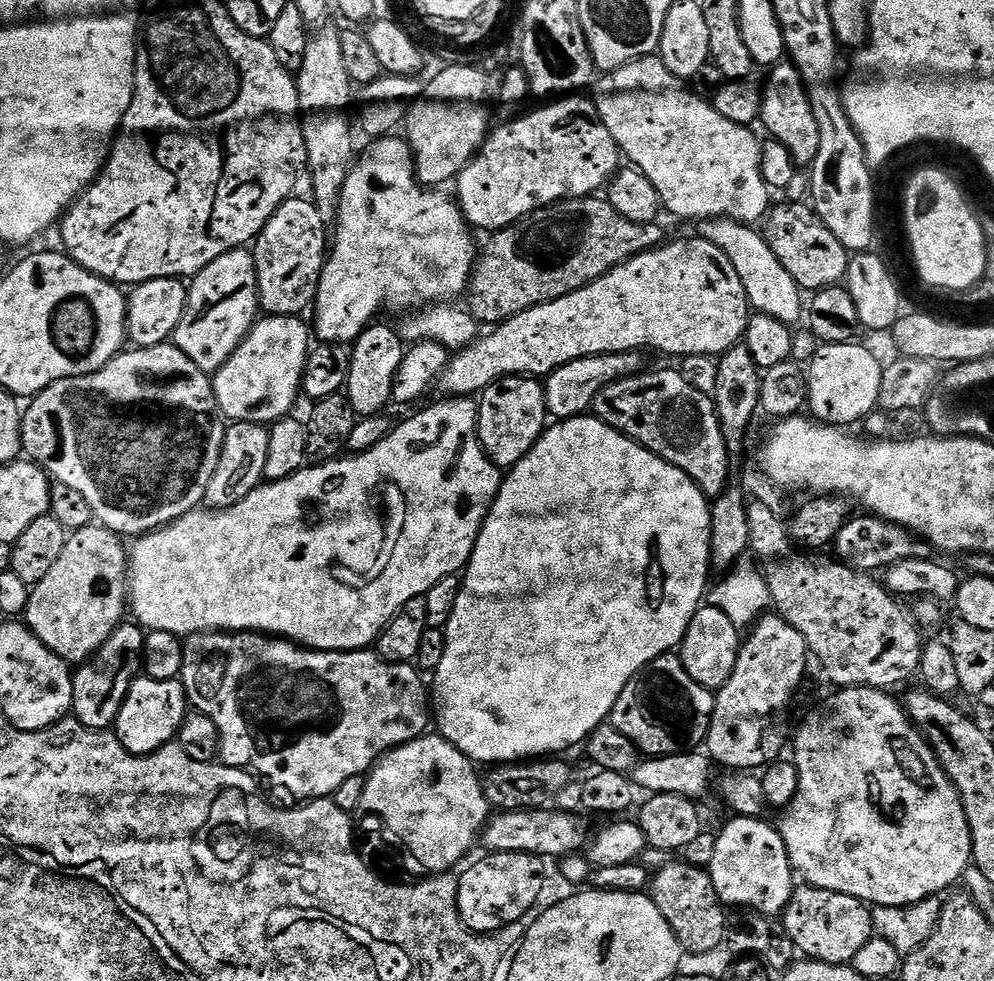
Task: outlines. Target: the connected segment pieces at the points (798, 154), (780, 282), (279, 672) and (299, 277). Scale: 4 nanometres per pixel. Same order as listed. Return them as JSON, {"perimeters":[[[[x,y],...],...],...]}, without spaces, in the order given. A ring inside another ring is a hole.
{"perimeters":[[[[781,62],[767,73],[768,85],[763,85],[762,106],[760,107],[759,123],[764,124],[767,135],[773,140],[782,142],[786,150],[794,158],[797,169],[811,169],[818,158],[820,135],[818,134],[818,118],[814,118],[812,100],[808,96],[808,85],[805,84],[802,74],[791,62]]],[[[721,218],[699,221],[698,228],[700,228],[699,239],[708,240],[714,246],[718,246],[718,250],[722,250],[726,258],[734,262],[734,270],[738,270],[738,278],[742,278],[742,286],[748,295],[749,305],[759,315],[773,316],[778,318],[778,322],[789,326],[796,326],[799,320],[801,323],[806,312],[806,300],[802,295],[802,289],[798,286],[798,282],[794,282],[794,278],[790,278],[786,266],[778,262],[774,250],[770,250],[768,241],[753,225],[739,224],[737,220]]],[[[209,630],[187,637],[184,645],[184,671],[182,683],[188,703],[203,716],[208,716],[220,731],[219,763],[227,768],[251,769],[261,781],[268,780],[272,788],[293,796],[293,801],[307,802],[335,797],[336,791],[355,776],[363,777],[371,772],[373,764],[385,756],[391,748],[402,746],[411,740],[425,735],[430,728],[430,688],[424,685],[425,677],[419,667],[412,664],[391,664],[386,662],[375,650],[359,652],[317,652],[314,648],[303,647],[291,640],[277,638],[271,634],[258,632],[221,632]]],[[[284,203],[266,222],[251,249],[256,263],[256,281],[260,307],[265,313],[304,314],[313,307],[320,272],[330,251],[330,228],[320,216],[319,208],[308,204]],[[276,295],[281,300],[272,300]]]]}

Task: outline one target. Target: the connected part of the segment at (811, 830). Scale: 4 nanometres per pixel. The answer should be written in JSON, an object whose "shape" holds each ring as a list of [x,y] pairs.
{"shape":[[[842,688],[833,691],[829,700],[824,700],[804,721],[800,729],[794,732],[794,763],[798,770],[798,794],[791,804],[783,809],[784,816],[778,821],[780,836],[786,842],[788,860],[797,873],[804,875],[804,884],[813,884],[822,890],[834,890],[838,894],[850,894],[864,904],[881,908],[882,906],[910,906],[922,902],[928,896],[944,894],[951,884],[959,885],[964,872],[973,863],[972,831],[966,818],[966,810],[960,801],[956,787],[942,770],[934,750],[928,745],[926,737],[920,733],[899,699],[879,688]]]}

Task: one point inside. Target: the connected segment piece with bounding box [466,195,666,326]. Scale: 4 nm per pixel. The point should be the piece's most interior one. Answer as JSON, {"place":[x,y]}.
{"place":[553,251]}

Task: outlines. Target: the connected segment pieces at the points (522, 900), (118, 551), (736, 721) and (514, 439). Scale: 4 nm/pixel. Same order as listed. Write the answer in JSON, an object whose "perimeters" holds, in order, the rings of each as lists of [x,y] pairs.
{"perimeters":[[[[488,852],[464,873],[459,873],[456,905],[462,922],[471,932],[495,934],[498,930],[520,924],[528,911],[536,908],[543,880],[541,857],[521,852]]],[[[99,522],[88,524],[82,530],[69,535],[56,565],[46,574],[46,578],[34,585],[30,594],[26,623],[28,629],[40,639],[58,658],[70,666],[79,666],[92,657],[94,653],[114,634],[119,624],[125,623],[128,599],[128,562],[129,549],[124,548],[125,541],[117,533],[111,532]]],[[[779,614],[757,620],[743,637],[734,674],[715,693],[716,705],[706,741],[707,755],[715,763],[717,760],[721,769],[763,770],[785,755],[784,747],[790,744],[788,707],[804,680],[808,660],[806,638]]],[[[507,376],[496,380],[478,396],[476,431],[480,444],[496,467],[507,470],[516,465],[539,442],[546,431],[544,419],[549,419],[544,386],[531,376]]]]}

